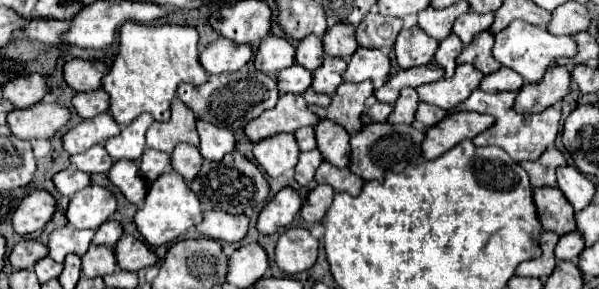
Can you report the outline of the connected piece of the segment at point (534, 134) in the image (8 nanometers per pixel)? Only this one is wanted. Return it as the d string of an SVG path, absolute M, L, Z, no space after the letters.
M476 89L462 105L458 105L458 111L478 111L488 113L496 117L496 125L486 129L486 133L480 133L474 137L474 145L496 145L502 147L514 161L536 161L550 143L554 143L558 135L558 121L560 121L560 109L550 107L546 113L530 113L520 115L514 111L514 99L516 93L486 93L482 89Z

